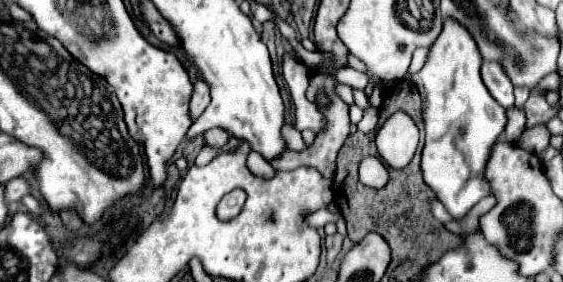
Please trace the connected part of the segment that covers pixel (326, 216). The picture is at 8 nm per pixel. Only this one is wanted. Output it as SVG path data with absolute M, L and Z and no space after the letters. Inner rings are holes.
M321 209L321 211L311 213L311 215L307 217L307 221L309 221L311 227L321 229L321 227L325 227L327 223L337 223L337 215L331 213L331 211L327 211L327 209Z

